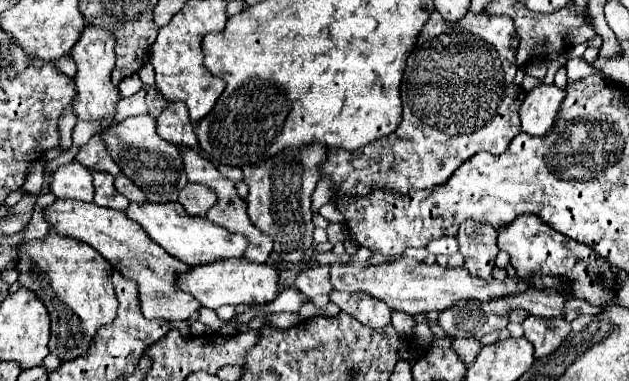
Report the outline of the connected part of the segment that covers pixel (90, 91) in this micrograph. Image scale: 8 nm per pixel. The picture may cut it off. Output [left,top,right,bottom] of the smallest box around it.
[72,23,122,131]

